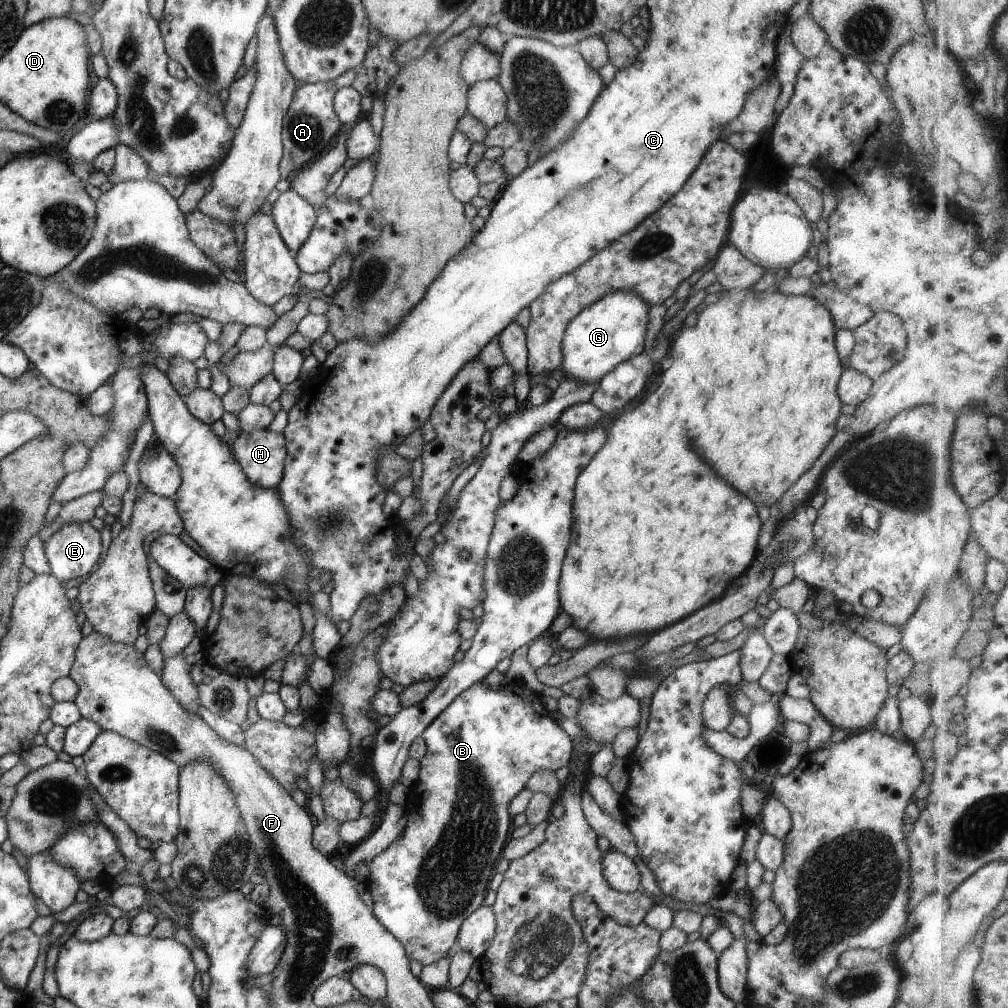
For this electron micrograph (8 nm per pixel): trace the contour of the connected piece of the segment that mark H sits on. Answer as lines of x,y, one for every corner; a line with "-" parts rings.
267,428
251,432
238,432
229,444
229,450
241,466
247,480
261,488
275,488
283,475
285,439
281,432
269,432

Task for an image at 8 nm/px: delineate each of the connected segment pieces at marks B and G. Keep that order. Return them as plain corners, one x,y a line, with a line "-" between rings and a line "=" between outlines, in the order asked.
482,681
474,682
462,690
422,731
426,746
425,754
418,761
418,776
413,786
410,786
406,803
403,806
407,824
405,824
399,837
391,841
389,846
383,849
381,854
376,854
373,860
369,861
368,877
365,878
365,885
371,895
371,912
377,918
379,924
388,933
391,933
401,946
407,960
415,960
421,966
437,962
447,954
447,950
453,945
460,927
460,924
483,903
486,886
494,872
494,866
500,858
501,850
509,838
511,832
511,816
508,814
508,806
511,799
519,792
527,782
527,779
537,770
555,770
568,767
570,754
572,753
572,742
569,735
559,728
559,725
551,720
549,714
540,704
539,694
525,684
519,682
507,682
499,688
485,687
=
631,290
611,291
583,307
564,328
561,339
561,372
565,378
589,384
601,380
617,364
643,351
647,330
647,302

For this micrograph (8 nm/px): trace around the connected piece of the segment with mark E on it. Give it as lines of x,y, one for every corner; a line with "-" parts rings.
88,522
68,523
59,531
51,534
43,546
44,554
50,569
50,573
59,583
75,580
89,573
97,564
101,556
100,532
94,530

